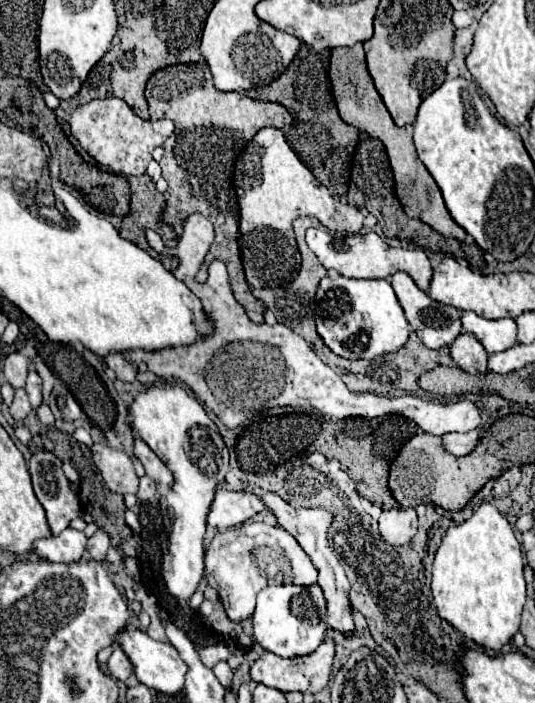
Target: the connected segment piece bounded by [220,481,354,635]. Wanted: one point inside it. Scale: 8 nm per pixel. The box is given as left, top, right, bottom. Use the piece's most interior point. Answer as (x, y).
(309, 527)

